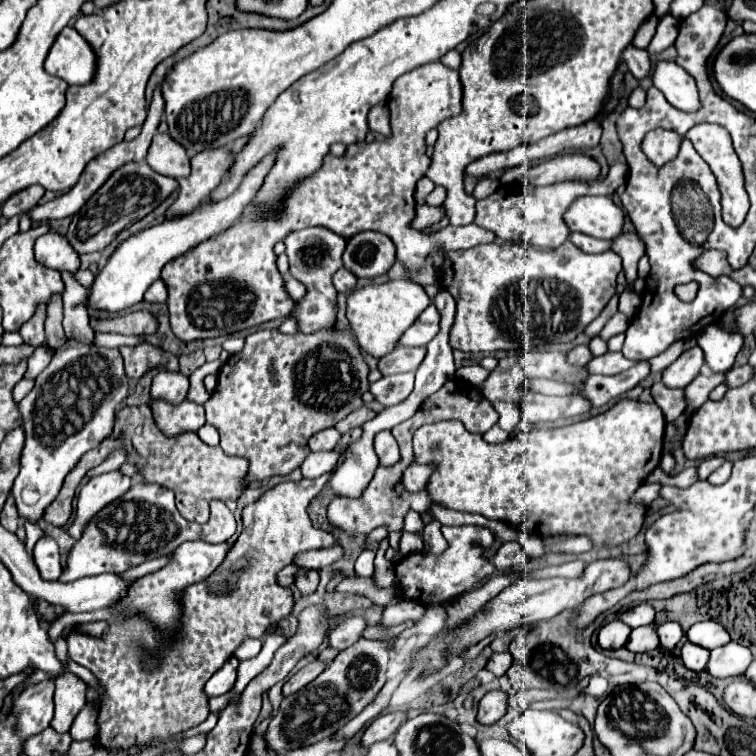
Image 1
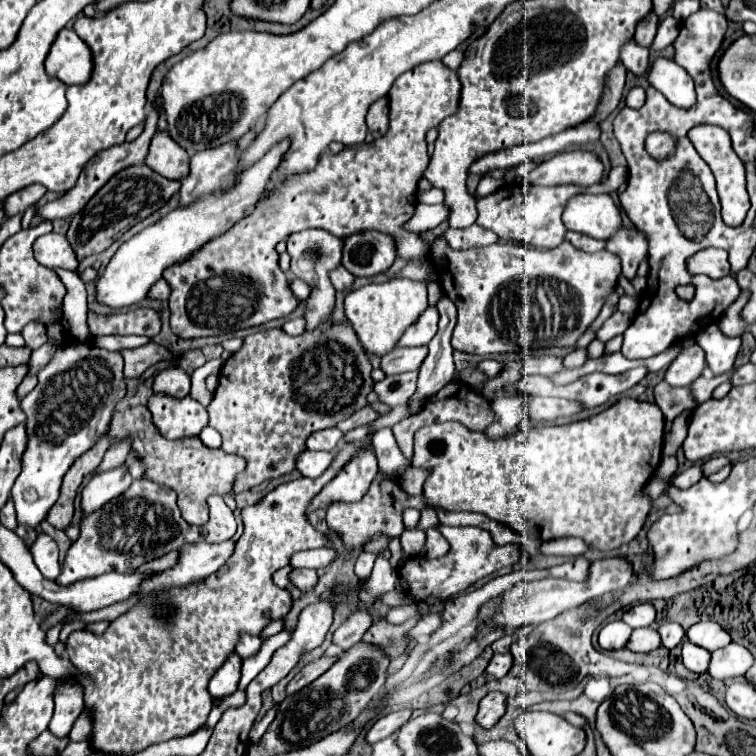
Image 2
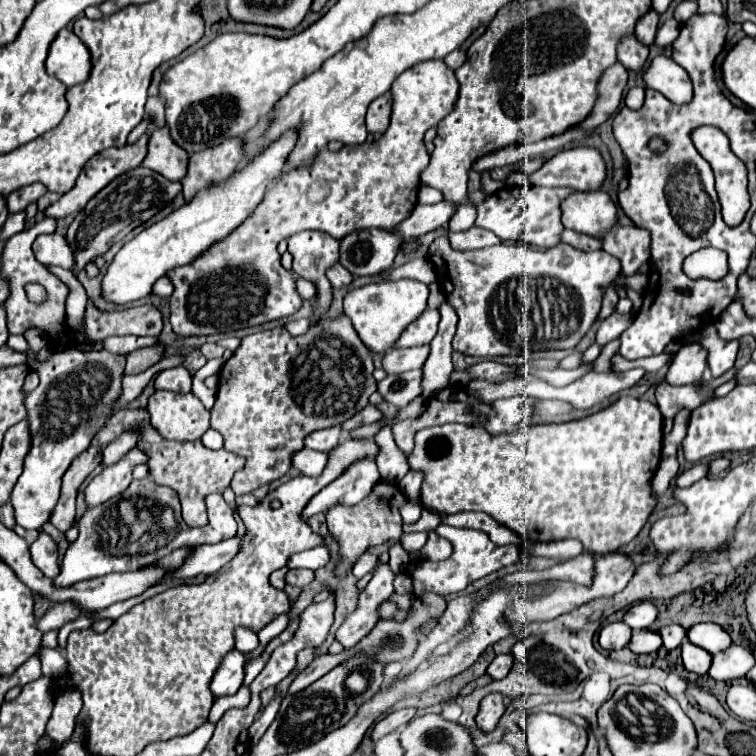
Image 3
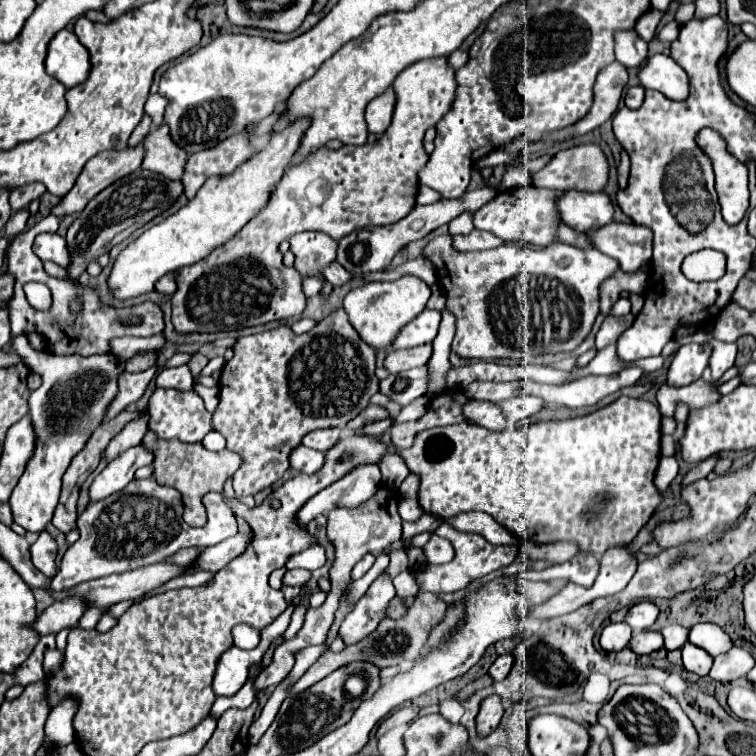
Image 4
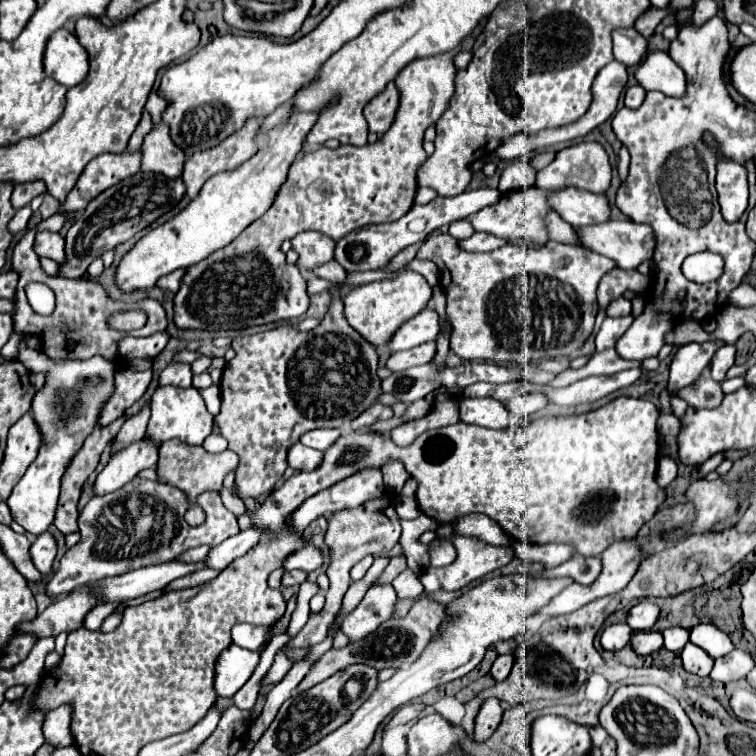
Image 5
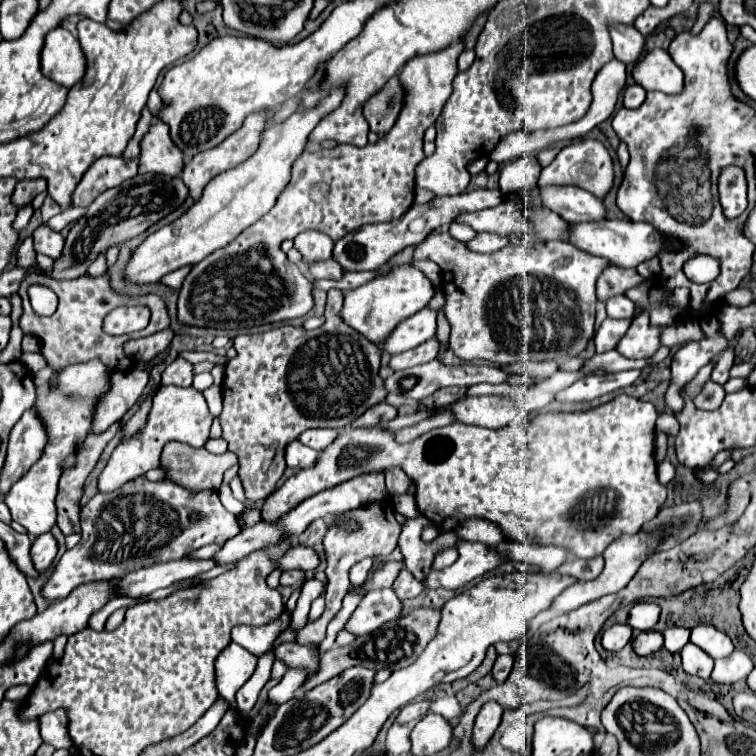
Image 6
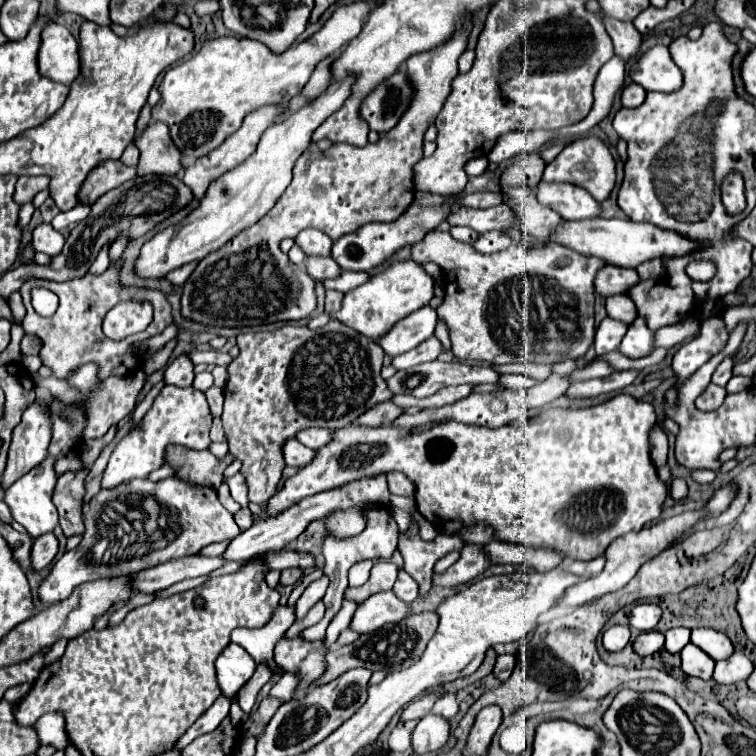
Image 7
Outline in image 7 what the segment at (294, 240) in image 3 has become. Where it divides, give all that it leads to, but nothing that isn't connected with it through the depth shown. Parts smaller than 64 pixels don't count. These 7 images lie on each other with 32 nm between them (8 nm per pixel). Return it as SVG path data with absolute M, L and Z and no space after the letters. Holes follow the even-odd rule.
M302 230L296 236L296 244L302 248L306 256L330 256L332 240L320 230Z

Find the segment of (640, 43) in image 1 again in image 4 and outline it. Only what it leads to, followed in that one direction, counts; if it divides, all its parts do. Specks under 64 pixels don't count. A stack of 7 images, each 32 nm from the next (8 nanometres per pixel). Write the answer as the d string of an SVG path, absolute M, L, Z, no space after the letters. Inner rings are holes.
M648 10L638 22L636 22L636 34L642 38L642 40L646 40L646 42L652 42L652 38L656 36L656 26L658 26L658 22L660 22L660 18L662 18L662 12L658 12L658 10Z

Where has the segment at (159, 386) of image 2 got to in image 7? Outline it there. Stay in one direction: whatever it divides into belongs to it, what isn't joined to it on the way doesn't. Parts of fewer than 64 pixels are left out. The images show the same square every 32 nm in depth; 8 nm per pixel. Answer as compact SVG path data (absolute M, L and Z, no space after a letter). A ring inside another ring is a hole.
M178 356L172 364L166 366L164 370L164 384L174 384L174 386L192 386L194 364L186 356Z

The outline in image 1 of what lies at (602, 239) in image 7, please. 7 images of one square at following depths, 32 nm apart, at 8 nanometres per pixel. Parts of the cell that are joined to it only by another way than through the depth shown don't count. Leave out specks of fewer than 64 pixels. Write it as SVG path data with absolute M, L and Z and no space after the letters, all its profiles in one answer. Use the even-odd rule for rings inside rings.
M620 234L614 240L612 250L622 256L622 266L626 270L626 282L632 286L636 282L636 278L638 278L636 264L644 256L644 244L642 244L642 240L638 240L636 234Z

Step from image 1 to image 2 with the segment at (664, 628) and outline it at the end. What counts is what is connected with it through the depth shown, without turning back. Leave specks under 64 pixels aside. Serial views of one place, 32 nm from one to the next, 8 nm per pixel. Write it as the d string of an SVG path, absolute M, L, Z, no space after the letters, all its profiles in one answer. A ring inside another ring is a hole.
M676 622L662 624L662 626L658 628L658 634L660 634L660 638L662 638L662 646L668 648L668 650L676 648L676 646L684 640L684 636L686 636L686 632L682 630L682 626L676 624Z

